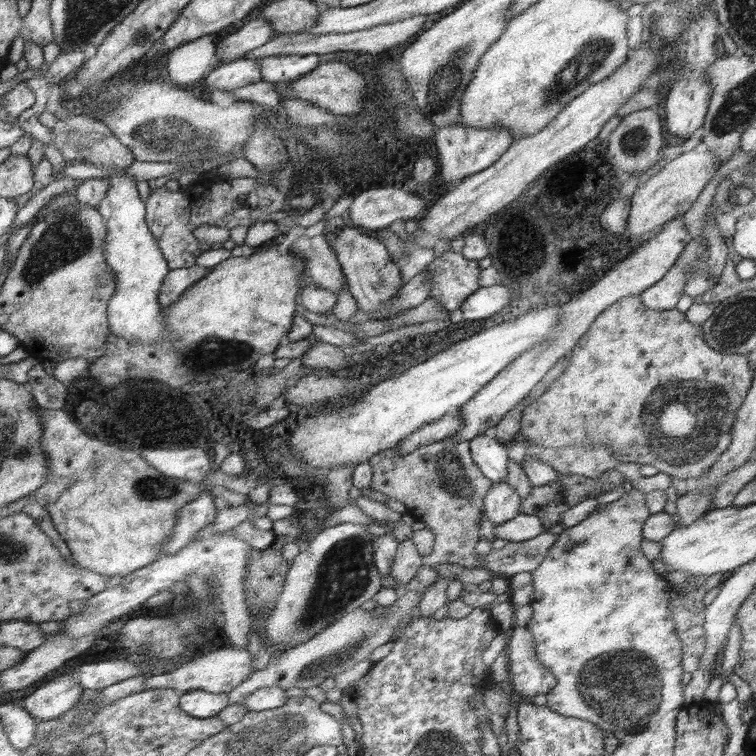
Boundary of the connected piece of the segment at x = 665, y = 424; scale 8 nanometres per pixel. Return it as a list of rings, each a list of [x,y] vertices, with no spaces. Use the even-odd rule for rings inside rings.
[[[638,294],[635,297],[624,298],[623,301],[616,302],[615,305],[600,313],[600,316],[596,317],[594,324],[591,325],[591,328],[588,329],[587,334],[583,336],[579,344],[576,344],[576,349],[570,355],[572,355],[570,364],[550,384],[550,388],[544,394],[540,394],[534,402],[523,405],[520,433],[526,439],[551,449],[572,445],[588,445],[590,441],[592,443],[604,443],[618,461],[639,465],[651,464],[661,473],[672,476],[675,482],[684,479],[694,482],[694,480],[700,479],[710,470],[720,454],[730,446],[732,424],[736,420],[736,410],[742,406],[753,379],[752,368],[750,368],[746,356],[720,353],[712,349],[707,343],[703,326],[689,322],[686,319],[686,313],[678,311],[678,308],[674,310],[652,310],[651,307],[643,304],[643,299]]]

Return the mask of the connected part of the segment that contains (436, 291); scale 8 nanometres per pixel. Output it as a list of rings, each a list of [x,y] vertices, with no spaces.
[[[453,250],[436,257],[424,271],[428,271],[428,279],[432,279],[429,298],[443,303],[442,308],[450,314],[480,289],[482,270],[478,261]]]

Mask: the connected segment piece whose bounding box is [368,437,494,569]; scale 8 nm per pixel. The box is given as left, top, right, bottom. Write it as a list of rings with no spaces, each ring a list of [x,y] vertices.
[[[449,437],[404,455],[392,448],[372,456],[368,463],[373,469],[369,488],[406,505],[406,514],[425,523],[435,535],[433,552],[423,557],[424,567],[449,563],[483,569],[484,557],[475,556],[474,547],[481,540],[480,524],[486,513],[483,502],[494,484],[471,457],[469,442]]]

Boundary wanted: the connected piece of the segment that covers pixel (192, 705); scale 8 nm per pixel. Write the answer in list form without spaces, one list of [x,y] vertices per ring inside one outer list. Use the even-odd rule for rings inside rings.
[[[203,690],[183,693],[179,706],[194,718],[216,717],[228,706],[228,693],[212,694]]]

